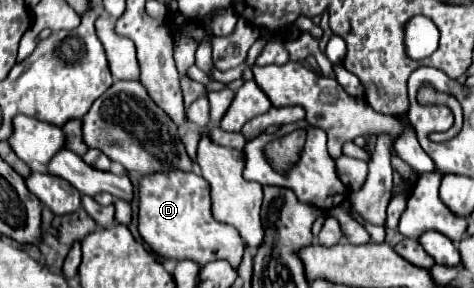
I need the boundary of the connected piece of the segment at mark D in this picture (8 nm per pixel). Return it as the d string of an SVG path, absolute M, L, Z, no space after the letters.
M167 172L167 174L151 174L145 176L139 184L139 234L145 240L145 244L161 258L189 258L199 264L215 262L217 258L227 260L235 270L239 270L239 264L243 260L245 244L241 242L239 232L233 226L219 224L211 214L211 196L209 196L209 184L189 172Z

